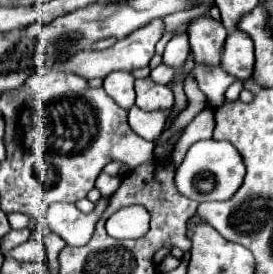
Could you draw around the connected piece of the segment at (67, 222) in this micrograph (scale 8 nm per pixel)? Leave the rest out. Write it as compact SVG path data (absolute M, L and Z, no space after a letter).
M101 197L101 201L97 203L95 211L85 215L81 213L77 207L69 205L69 203L53 203L49 207L49 227L53 233L57 233L59 237L65 239L67 245L85 245L95 229L97 219L103 213L103 207L107 207L107 197Z

